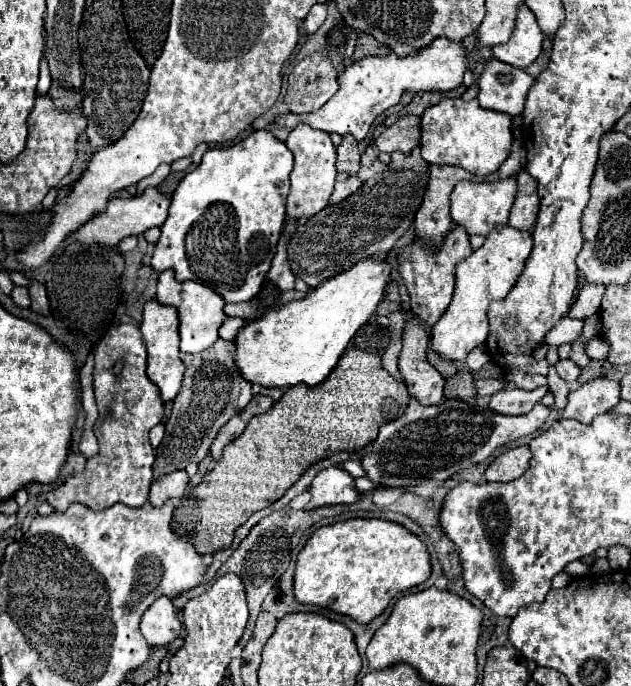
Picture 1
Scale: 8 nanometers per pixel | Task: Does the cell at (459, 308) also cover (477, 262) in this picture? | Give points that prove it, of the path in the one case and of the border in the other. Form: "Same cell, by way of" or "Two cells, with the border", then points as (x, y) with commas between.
Same cell, by way of (473, 287)

